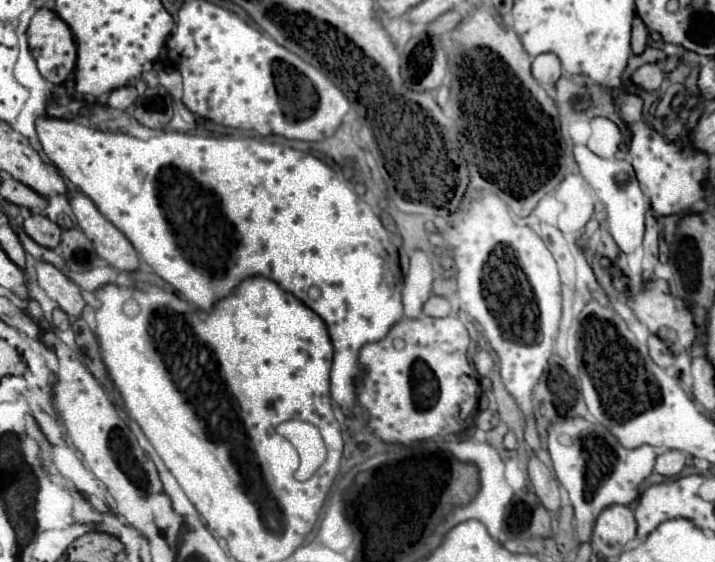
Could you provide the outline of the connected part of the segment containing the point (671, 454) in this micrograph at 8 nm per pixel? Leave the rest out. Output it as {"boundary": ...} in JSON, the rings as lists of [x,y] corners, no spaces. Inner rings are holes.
{"boundary":[[[668,450],[668,452],[662,452],[658,458],[656,458],[656,466],[654,470],[662,476],[676,476],[682,472],[686,460],[684,460],[684,454],[678,452],[678,450]]]}

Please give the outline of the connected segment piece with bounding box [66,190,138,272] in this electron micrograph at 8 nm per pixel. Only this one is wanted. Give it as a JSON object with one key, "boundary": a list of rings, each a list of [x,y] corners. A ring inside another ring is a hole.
{"boundary":[[[72,190],[66,192],[66,198],[72,206],[80,230],[88,238],[92,238],[96,254],[120,272],[136,270],[138,268],[136,250],[132,248],[128,238],[100,214],[94,202],[86,194],[72,192]]]}

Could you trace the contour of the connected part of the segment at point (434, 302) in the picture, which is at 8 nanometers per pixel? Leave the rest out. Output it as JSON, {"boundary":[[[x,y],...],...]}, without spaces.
{"boundary":[[[430,296],[422,308],[422,312],[426,316],[436,316],[436,318],[442,318],[442,316],[448,316],[450,314],[450,302],[442,296]]]}

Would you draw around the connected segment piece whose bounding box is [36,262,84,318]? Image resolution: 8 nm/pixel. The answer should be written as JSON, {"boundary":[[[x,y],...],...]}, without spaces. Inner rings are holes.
{"boundary":[[[38,262],[36,264],[36,280],[40,284],[40,288],[70,316],[78,318],[82,308],[84,308],[84,300],[80,296],[80,288],[70,282],[56,266],[48,264],[48,262]]]}

